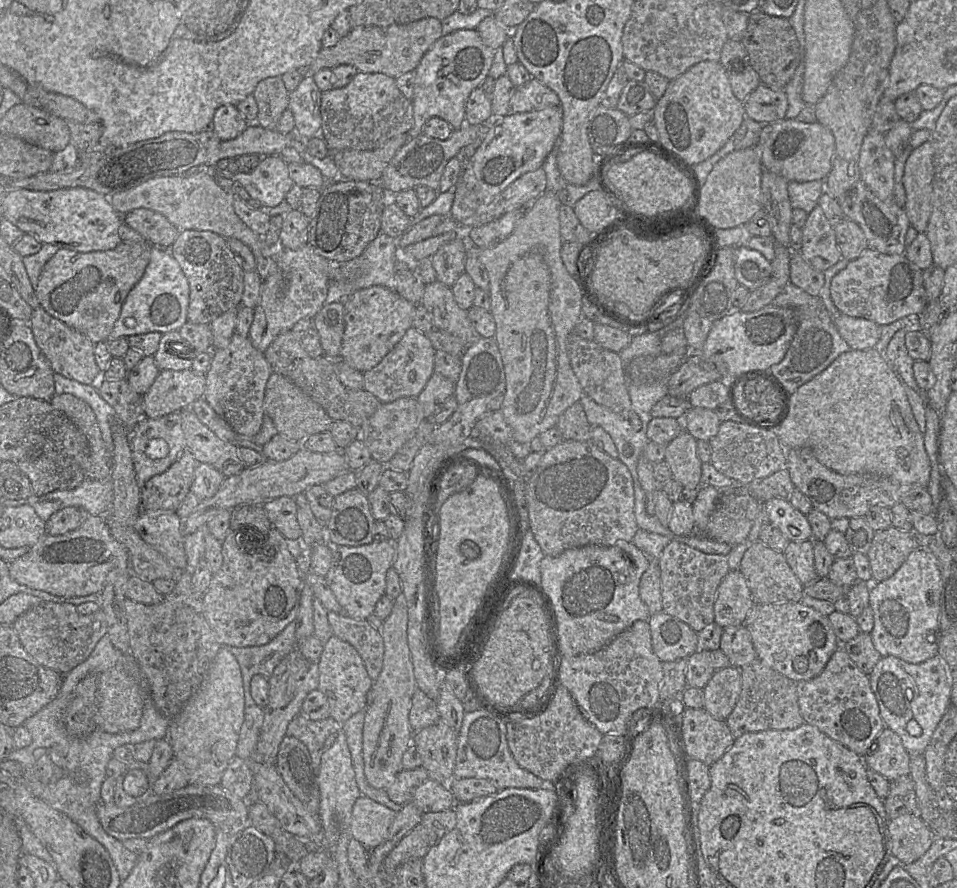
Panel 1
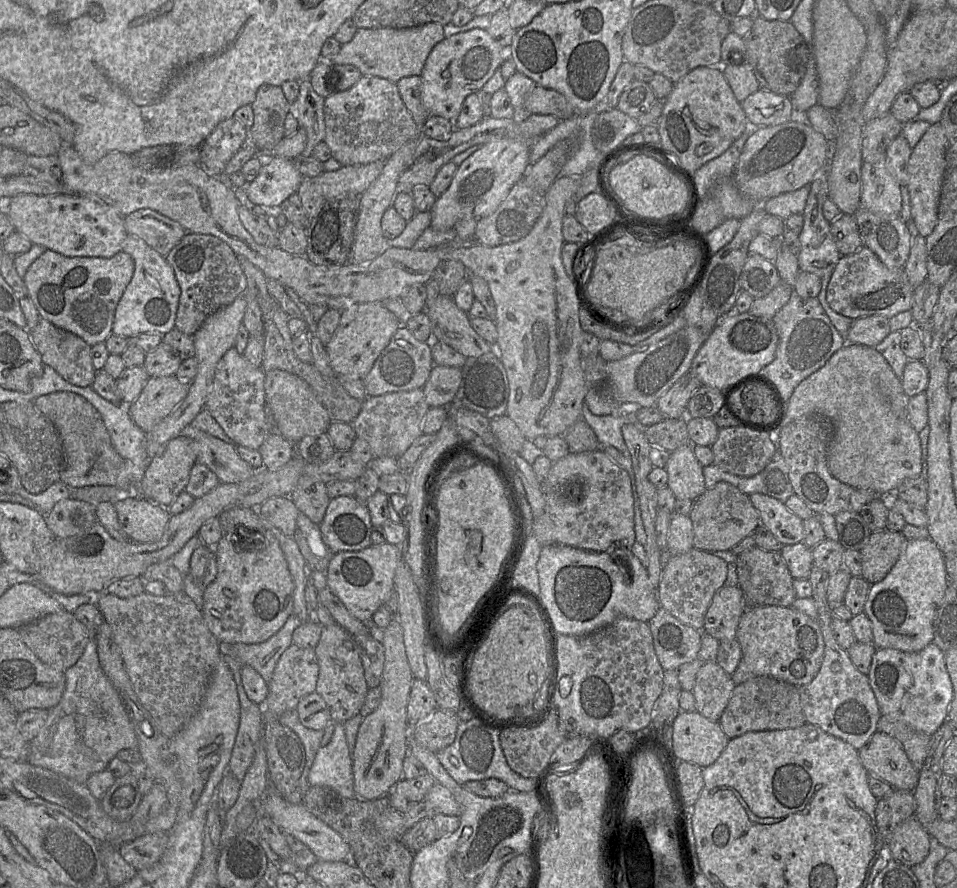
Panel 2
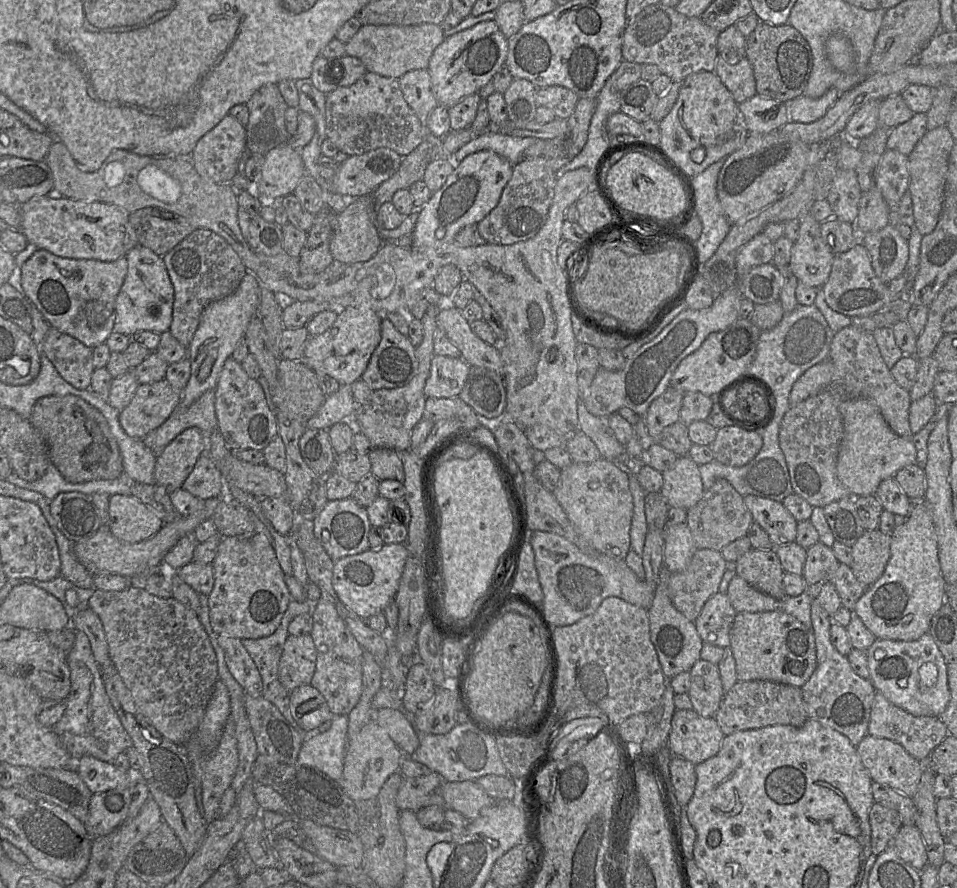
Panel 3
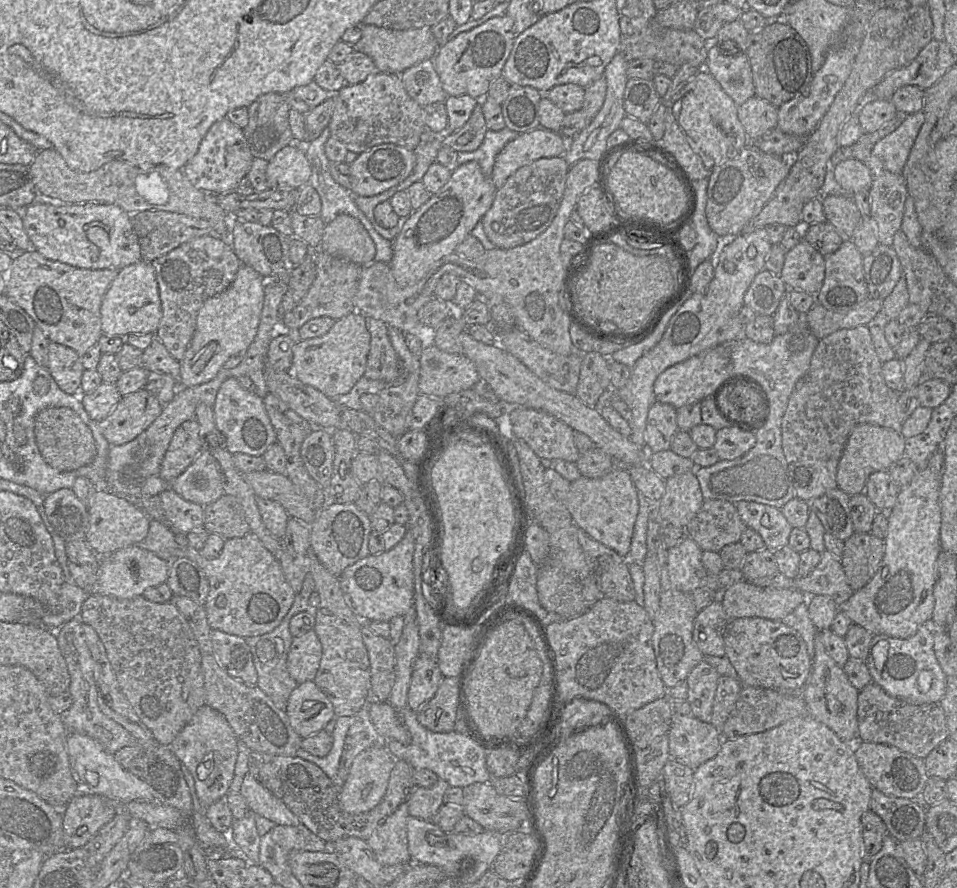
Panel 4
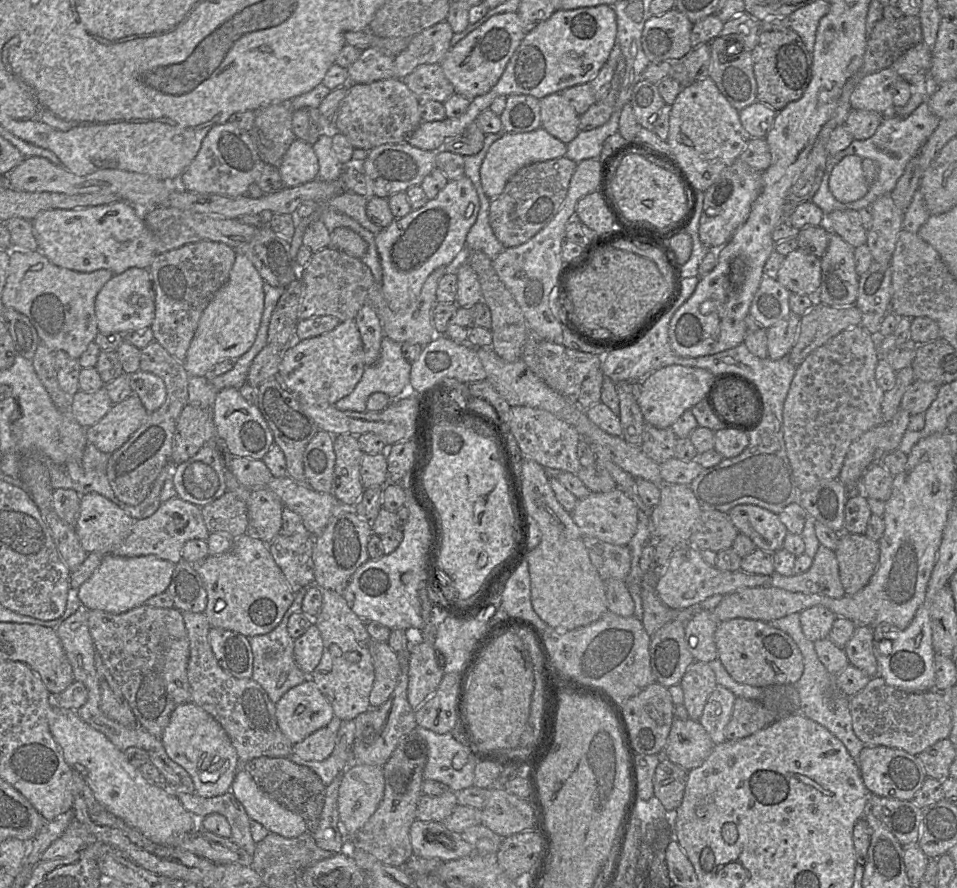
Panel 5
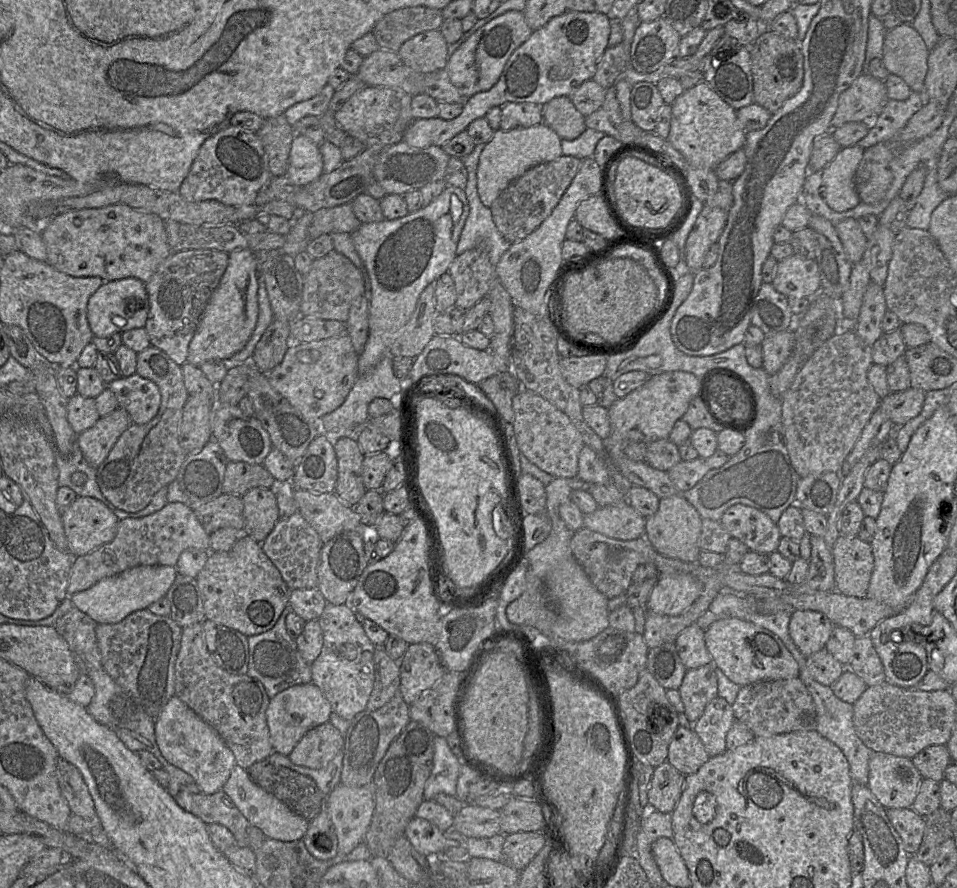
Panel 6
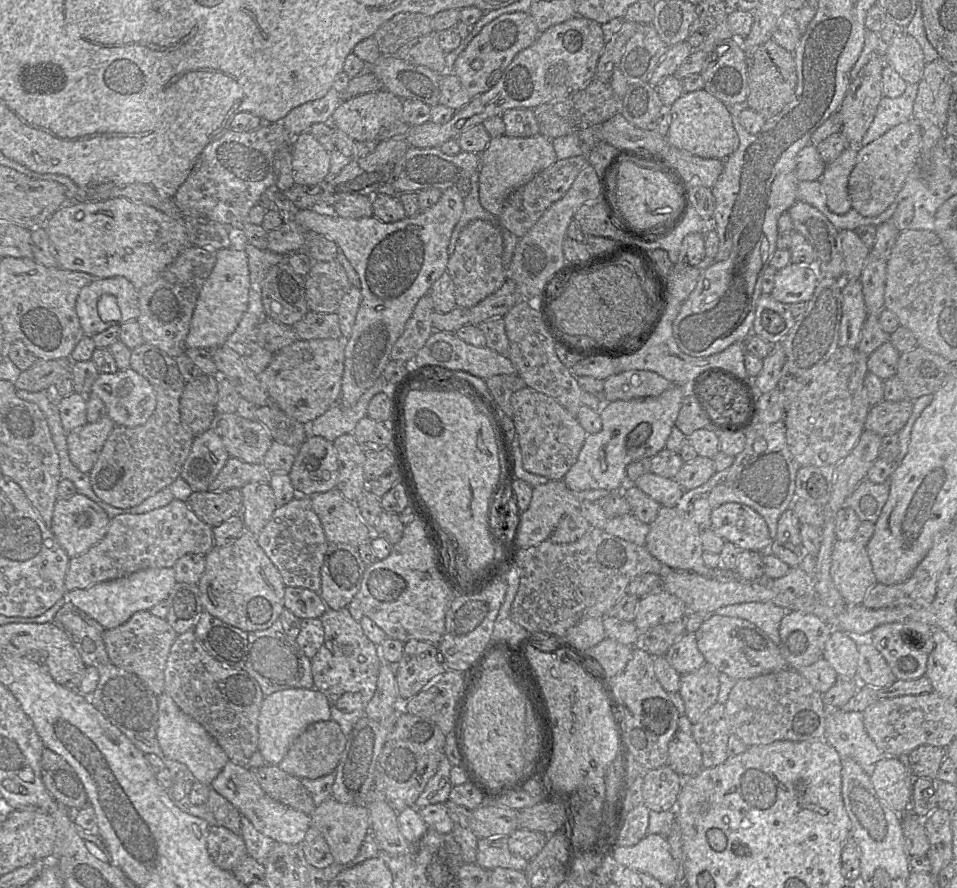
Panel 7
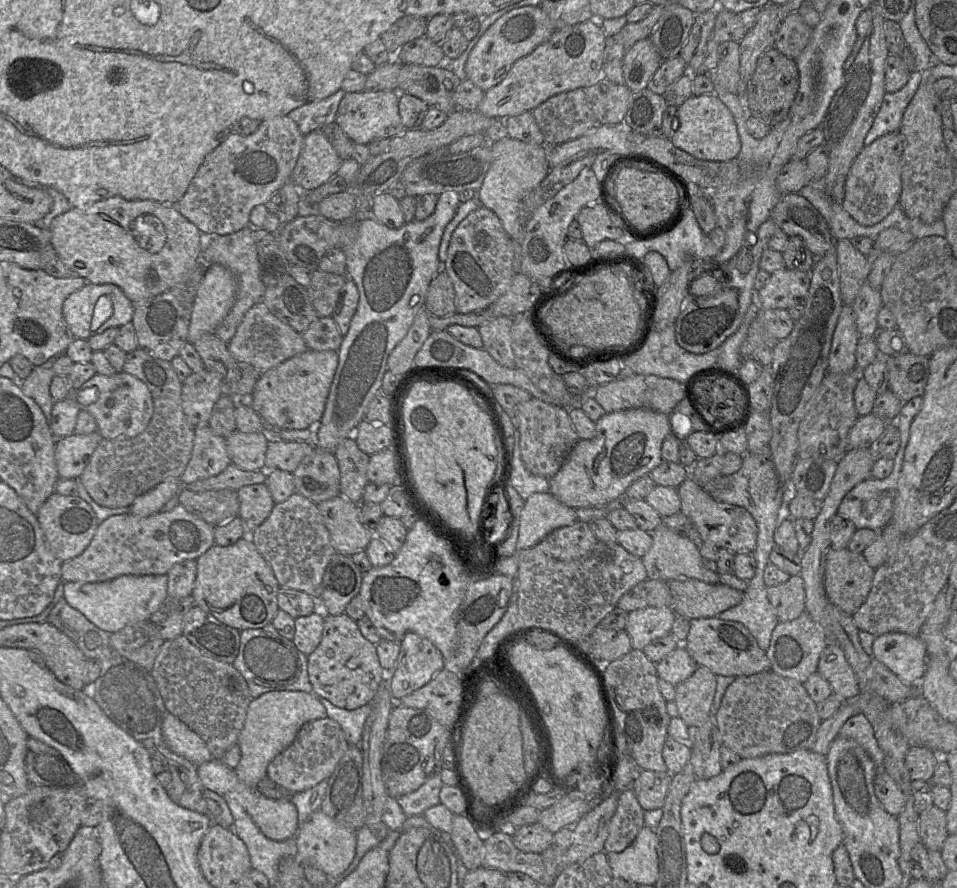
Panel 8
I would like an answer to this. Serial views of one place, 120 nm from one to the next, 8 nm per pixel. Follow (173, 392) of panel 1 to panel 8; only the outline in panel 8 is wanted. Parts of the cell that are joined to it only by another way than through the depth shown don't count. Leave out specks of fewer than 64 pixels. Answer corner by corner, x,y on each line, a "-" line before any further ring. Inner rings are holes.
97,431
56,439
54,457
59,478
79,479
101,439

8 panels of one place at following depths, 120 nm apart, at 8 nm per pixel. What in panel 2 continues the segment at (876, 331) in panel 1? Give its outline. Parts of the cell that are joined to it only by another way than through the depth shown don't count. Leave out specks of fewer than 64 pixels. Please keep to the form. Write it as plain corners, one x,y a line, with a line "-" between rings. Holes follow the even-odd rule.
869,316
855,320
846,336
847,343
875,347
889,334
889,319
882,316

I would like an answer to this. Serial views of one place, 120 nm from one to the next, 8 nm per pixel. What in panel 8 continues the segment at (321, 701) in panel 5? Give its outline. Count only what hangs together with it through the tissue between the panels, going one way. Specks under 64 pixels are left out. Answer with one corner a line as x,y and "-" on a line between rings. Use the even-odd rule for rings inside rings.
270,691
252,699
237,739
241,757
234,770
239,780
250,787
256,787
266,776
270,761
293,742
302,725
326,717
327,712
321,702
303,691

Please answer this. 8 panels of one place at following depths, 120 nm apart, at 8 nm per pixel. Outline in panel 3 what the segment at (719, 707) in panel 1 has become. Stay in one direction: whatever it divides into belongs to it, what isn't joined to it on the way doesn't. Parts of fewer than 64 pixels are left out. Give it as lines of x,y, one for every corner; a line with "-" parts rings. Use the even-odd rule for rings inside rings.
700,659
689,672
688,695
694,711
705,718
714,718
725,694
718,665

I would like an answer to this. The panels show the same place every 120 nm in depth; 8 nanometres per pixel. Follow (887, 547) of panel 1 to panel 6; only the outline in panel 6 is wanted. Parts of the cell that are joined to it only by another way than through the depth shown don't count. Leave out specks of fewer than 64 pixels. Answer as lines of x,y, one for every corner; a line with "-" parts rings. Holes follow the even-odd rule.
840,535
832,554
835,590
845,596
867,597
874,564
871,544

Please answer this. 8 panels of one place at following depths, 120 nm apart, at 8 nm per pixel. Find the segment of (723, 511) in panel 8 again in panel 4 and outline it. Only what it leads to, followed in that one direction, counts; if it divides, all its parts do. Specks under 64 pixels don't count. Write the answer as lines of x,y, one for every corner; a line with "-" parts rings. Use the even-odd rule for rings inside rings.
755,500
735,504
746,528
755,530
764,539
764,548
776,549
788,544
794,527
782,512
781,506

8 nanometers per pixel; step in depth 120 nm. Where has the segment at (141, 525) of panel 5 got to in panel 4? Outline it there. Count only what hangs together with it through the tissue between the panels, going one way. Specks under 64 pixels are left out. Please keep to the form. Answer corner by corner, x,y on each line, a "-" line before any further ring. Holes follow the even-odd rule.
170,487
160,494
160,498
164,510
164,521
175,534
186,535
194,528
204,527
204,506
183,499

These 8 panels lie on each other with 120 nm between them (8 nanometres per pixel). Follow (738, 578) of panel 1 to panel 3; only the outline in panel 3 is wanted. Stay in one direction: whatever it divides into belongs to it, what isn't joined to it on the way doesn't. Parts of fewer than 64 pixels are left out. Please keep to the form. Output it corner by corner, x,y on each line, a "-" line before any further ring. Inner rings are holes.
727,593
714,594
705,603
700,615
694,621
703,644
729,647
731,628
736,615
737,612

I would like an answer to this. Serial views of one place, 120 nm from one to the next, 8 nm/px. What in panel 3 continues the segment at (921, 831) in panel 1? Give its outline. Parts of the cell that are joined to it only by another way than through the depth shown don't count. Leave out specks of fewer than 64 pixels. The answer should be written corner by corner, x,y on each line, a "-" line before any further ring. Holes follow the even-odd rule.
902,826
892,841
898,856
917,871
928,864
922,835
916,826

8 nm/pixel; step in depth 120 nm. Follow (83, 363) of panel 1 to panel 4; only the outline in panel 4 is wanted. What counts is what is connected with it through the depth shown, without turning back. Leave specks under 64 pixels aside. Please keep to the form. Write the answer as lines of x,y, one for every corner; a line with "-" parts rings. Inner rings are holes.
49,342
47,369
62,391
67,394
79,393
85,369
81,357
73,349

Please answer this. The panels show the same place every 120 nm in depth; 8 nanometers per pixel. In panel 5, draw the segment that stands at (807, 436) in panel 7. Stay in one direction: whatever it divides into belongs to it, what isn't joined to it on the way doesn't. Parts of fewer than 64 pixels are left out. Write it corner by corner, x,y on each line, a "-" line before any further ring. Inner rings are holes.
858,325
831,338
797,367
784,403
783,433
799,494
813,489
821,481
838,479
851,444
865,432
883,424
885,391
875,379
878,360
875,339
862,325

